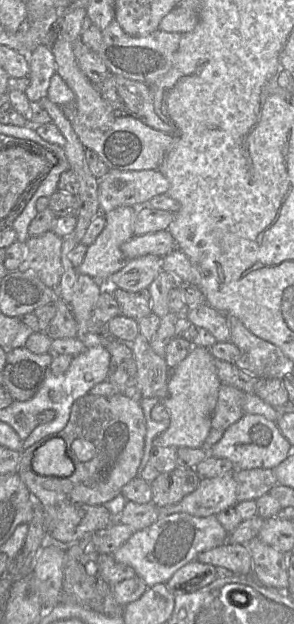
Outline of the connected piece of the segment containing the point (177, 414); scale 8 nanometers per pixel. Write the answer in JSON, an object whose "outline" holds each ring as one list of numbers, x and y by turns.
{"outline":[[192,346,189,354,172,369,167,395,161,402,169,411,170,425,155,437,153,446,202,448,211,428,221,381,217,376,215,358,208,348]]}

